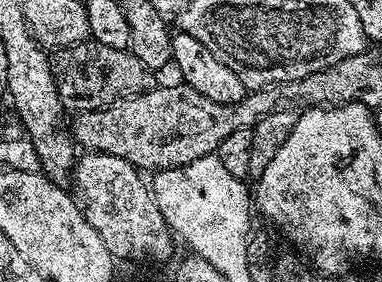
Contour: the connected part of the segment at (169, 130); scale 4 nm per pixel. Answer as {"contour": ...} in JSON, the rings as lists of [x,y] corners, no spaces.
{"contour":[[[269,83],[265,87],[258,87],[250,90],[239,101],[234,103],[220,103],[219,101],[211,101],[211,97],[203,97],[203,93],[195,93],[195,89],[178,85],[178,87],[161,87],[154,86],[153,90],[143,93],[142,95],[133,95],[130,99],[118,99],[116,103],[110,103],[104,107],[99,107],[95,111],[78,111],[72,116],[73,127],[71,126],[71,134],[78,144],[81,143],[90,152],[105,151],[109,155],[115,157],[123,157],[132,167],[136,167],[145,173],[156,173],[158,171],[166,171],[169,167],[182,167],[191,161],[197,161],[199,157],[211,155],[216,152],[219,145],[223,145],[223,141],[227,141],[227,137],[231,137],[231,133],[235,133],[235,129],[243,129],[244,127],[253,127],[263,117],[267,117],[267,113],[278,110],[283,104],[283,83]]]}

